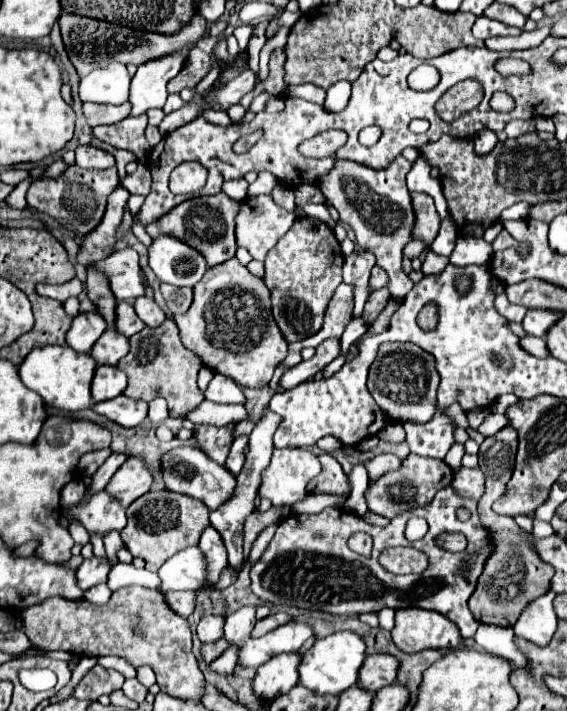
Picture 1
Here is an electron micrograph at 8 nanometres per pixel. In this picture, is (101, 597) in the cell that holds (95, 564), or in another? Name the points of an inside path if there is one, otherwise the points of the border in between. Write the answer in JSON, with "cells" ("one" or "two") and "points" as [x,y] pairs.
{"cells":"two","points":[[83,592],[87,591],[88,589],[96,585],[105,583]]}

